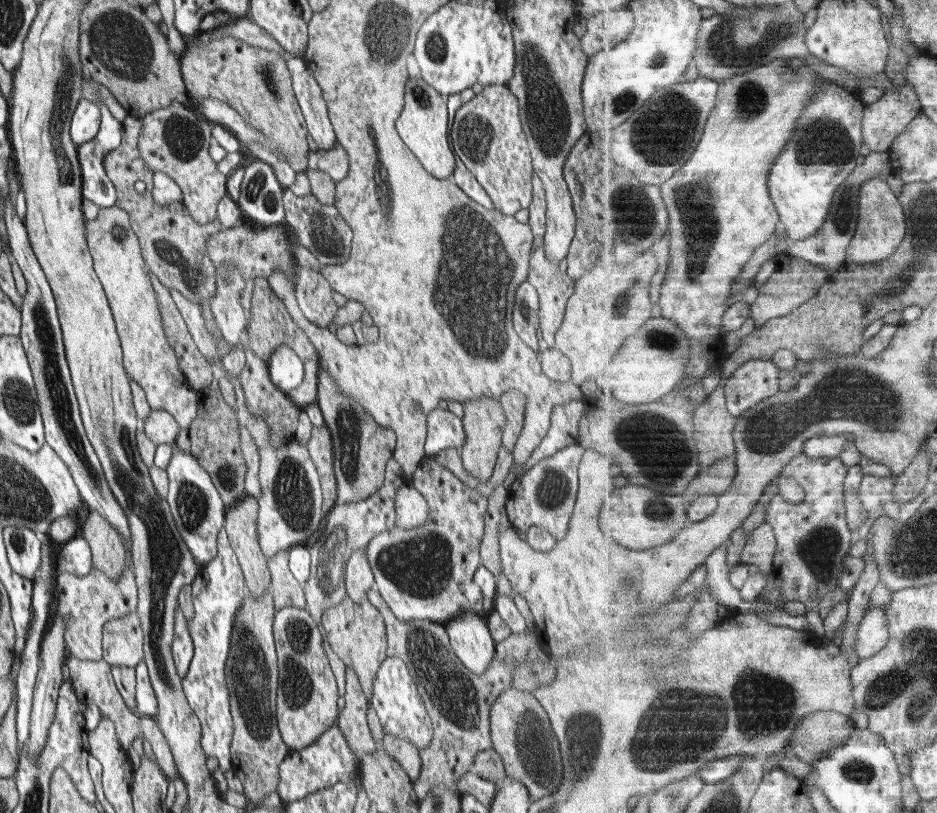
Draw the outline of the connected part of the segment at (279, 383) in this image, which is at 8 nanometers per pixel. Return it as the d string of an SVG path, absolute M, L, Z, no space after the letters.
M288 345L276 347L267 362L270 381L274 387L288 393L298 387L304 379L305 367L296 351Z

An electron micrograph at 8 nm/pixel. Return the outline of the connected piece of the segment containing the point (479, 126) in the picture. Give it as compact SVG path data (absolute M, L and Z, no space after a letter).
M487 85L482 92L474 95L456 111L455 117L449 125L449 145L453 152L460 157L467 169L484 187L496 210L504 215L511 216L516 214L518 210L522 210L522 208L529 208L533 195L532 155L524 136L519 114L518 99L515 94L512 94L507 85Z

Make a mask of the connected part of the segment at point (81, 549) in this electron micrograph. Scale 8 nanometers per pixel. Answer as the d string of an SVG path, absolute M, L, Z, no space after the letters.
M78 535L66 542L56 556L58 570L62 575L82 577L93 569L93 556L88 541Z

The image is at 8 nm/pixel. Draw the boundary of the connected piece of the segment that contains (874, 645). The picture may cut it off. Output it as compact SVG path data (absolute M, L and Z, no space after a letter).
M878 605L868 613L859 630L859 644L855 646L862 658L880 654L891 642L892 633L888 625L888 614L884 606Z

